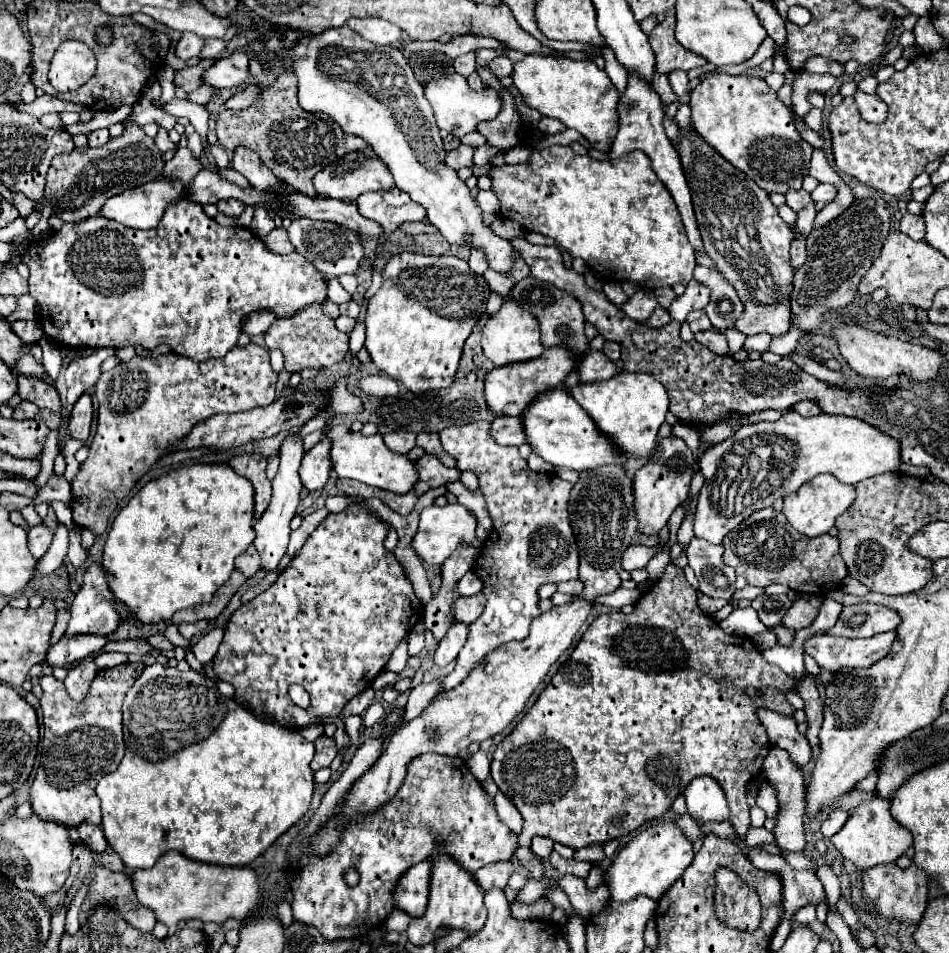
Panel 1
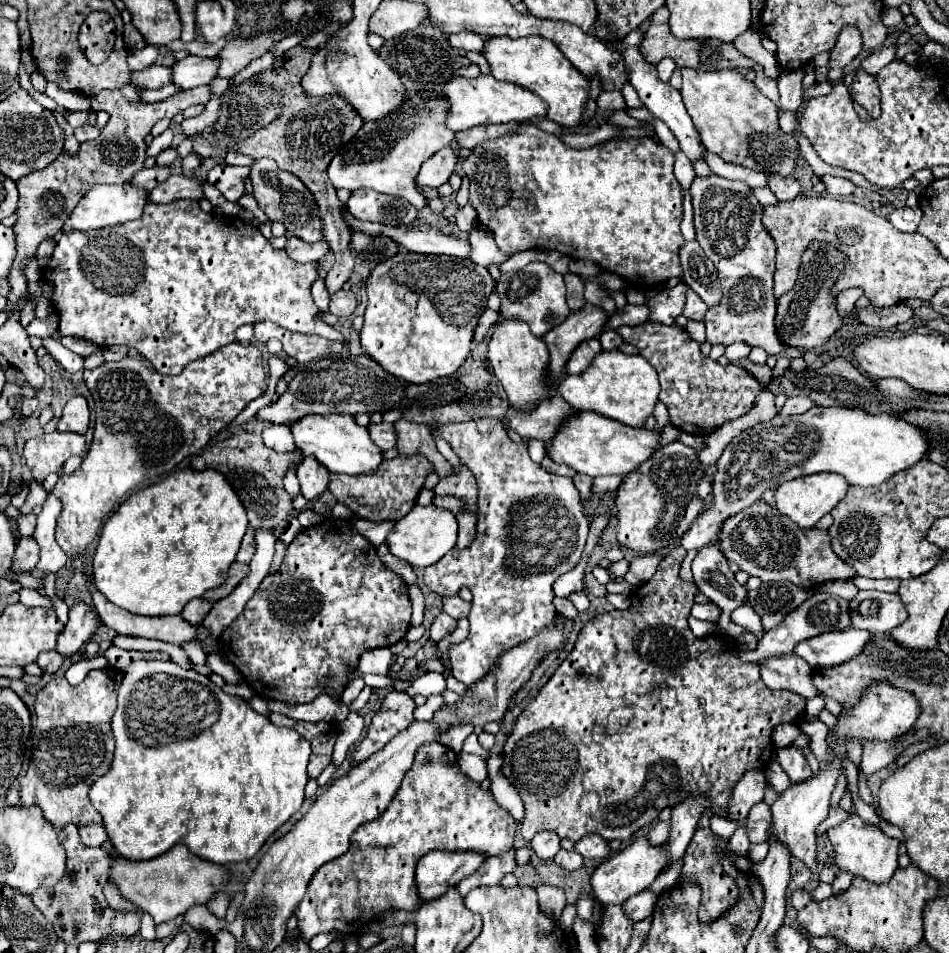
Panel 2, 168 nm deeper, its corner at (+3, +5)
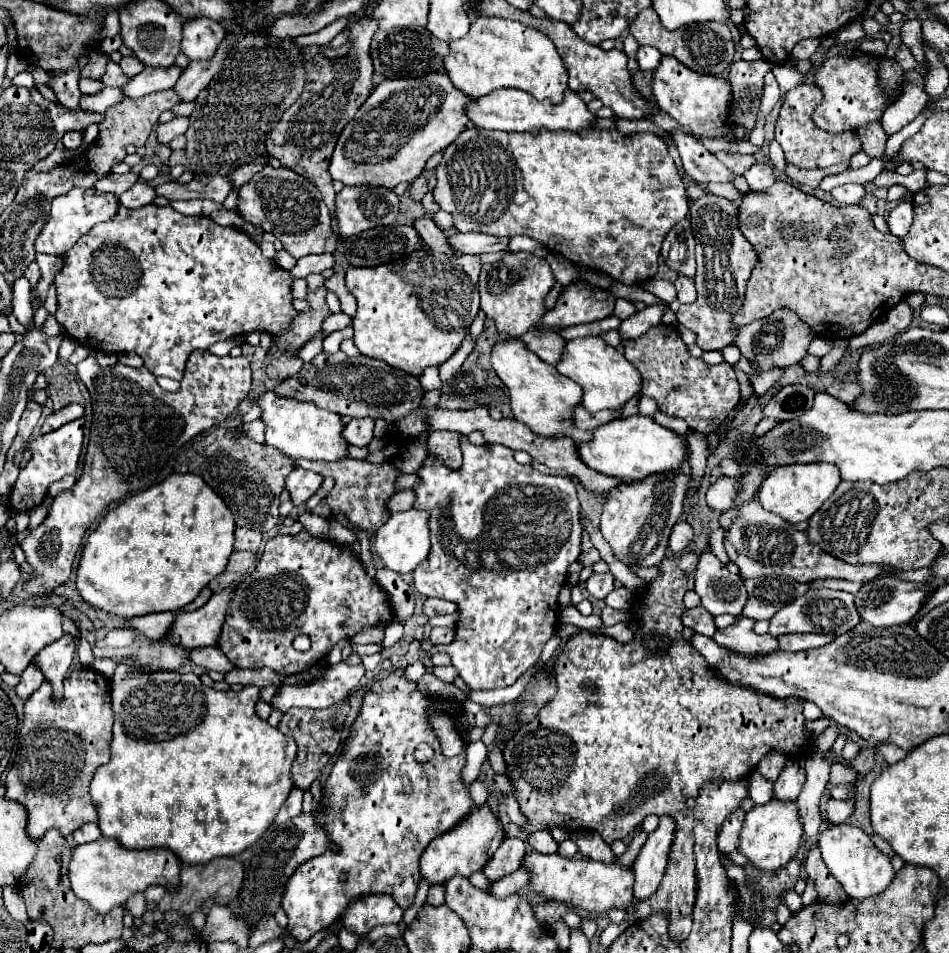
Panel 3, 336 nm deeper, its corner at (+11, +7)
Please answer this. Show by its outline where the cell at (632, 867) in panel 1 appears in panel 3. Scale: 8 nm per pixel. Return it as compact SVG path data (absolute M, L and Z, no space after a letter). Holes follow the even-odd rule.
M530 852L522 858L520 868L530 874L530 892L544 896L546 900L558 900L576 908L582 908L590 914L602 914L610 908L628 910L632 904L632 870L620 868L616 864L604 864L594 860L580 858L562 858L558 854L540 854Z

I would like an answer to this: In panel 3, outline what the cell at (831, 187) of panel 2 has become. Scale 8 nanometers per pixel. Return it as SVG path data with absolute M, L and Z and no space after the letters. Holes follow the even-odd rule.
M842 184L832 190L832 198L838 200L840 204L848 204L848 206L858 206L860 200L864 198L864 194L866 194L866 190L860 184Z

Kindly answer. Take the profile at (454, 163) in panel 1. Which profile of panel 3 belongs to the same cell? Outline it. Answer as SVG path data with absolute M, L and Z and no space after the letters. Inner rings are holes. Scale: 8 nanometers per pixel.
M418 176L412 184L410 184L410 198L414 202L420 202L424 198L424 194L428 192L428 186L426 186L426 178L424 176Z

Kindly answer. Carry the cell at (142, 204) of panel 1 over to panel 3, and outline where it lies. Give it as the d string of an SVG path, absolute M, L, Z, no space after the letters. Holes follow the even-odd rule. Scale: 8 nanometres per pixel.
M74 188L68 194L56 196L52 200L52 208L50 208L44 228L36 236L34 250L42 254L64 254L78 242L82 234L92 230L92 226L114 218L116 210L118 210L118 198L114 194L96 192L92 188Z

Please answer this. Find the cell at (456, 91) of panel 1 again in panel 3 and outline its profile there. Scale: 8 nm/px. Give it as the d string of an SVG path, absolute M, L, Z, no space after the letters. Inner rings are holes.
M502 88L496 90L488 96L474 98L476 102L468 106L468 116L478 128L488 128L488 130L506 130L506 132L524 132L524 130L568 130L580 134L582 130L590 130L596 124L596 114L592 114L586 106L586 102L570 88L564 90L564 100L560 104L550 104L550 100L538 102L524 90L514 90L514 88Z

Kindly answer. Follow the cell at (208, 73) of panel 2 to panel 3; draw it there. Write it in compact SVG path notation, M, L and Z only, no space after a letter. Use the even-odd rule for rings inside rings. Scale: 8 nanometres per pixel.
M176 64L170 68L144 68L140 74L130 78L130 82L124 84L120 90L128 98L142 98L158 90L172 90L180 72L182 70Z

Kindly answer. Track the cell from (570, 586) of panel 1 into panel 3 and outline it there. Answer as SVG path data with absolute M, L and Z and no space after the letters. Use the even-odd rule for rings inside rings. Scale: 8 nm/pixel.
M610 572L606 574L592 574L588 580L586 580L586 590L590 596L598 598L598 600L604 600L612 590L614 590L614 576Z

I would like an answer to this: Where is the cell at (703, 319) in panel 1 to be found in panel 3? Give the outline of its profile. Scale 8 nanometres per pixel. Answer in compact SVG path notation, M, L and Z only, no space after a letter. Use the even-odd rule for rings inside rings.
M678 274L674 286L676 286L676 292L678 292L678 300L682 304L696 300L696 288L694 288L694 280L692 278L688 278L684 274Z

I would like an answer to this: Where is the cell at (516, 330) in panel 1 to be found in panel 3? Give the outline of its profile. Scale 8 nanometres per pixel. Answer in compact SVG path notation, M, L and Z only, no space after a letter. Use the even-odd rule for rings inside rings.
M516 338L498 342L492 350L492 366L510 390L514 418L524 422L534 434L544 438L572 438L576 444L592 440L592 432L574 426L574 410L582 402L582 388L562 374L556 374L554 366L536 358L522 342Z

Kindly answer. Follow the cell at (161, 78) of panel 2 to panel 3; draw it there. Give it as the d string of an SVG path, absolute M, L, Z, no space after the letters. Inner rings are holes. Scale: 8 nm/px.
M108 60L108 66L106 66L106 72L104 72L104 80L100 80L104 86L114 86L114 88L120 88L124 86L124 82L128 82L130 78L122 74L120 66L112 60Z

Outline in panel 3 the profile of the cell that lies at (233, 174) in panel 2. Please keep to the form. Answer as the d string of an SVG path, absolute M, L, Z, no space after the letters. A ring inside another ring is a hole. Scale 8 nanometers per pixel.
M258 156L256 158L256 162L250 162L250 164L244 164L242 168L238 168L236 172L232 172L230 174L230 180L234 182L234 186L236 188L240 188L242 184L246 184L256 172L260 172L264 166L268 164L268 158L266 156Z

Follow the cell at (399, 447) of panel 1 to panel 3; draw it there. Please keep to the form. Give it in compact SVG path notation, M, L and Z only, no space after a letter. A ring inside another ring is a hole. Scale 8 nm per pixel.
M372 418L350 420L344 426L344 440L352 446L366 448L372 442L372 430L374 430L374 420Z

